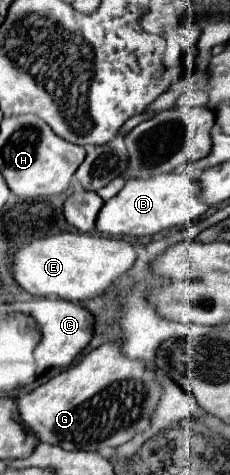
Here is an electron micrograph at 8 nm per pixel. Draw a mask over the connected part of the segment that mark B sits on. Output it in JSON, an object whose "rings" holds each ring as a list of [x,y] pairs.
{"rings":[[[178,171],[158,175],[152,179],[126,181],[122,191],[102,205],[100,219],[96,219],[96,231],[110,237],[114,235],[140,237],[140,235],[160,233],[162,229],[168,227],[192,223],[208,209],[196,195],[198,195],[198,183]]]}

